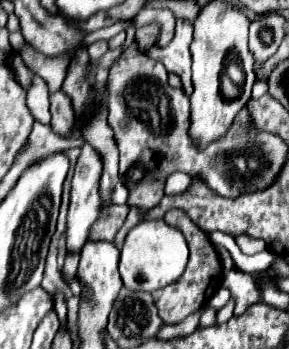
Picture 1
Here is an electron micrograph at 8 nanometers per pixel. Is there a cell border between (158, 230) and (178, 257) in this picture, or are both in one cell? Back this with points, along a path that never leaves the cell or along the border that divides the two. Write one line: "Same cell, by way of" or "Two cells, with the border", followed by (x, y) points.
Same cell, by way of (167, 244)

